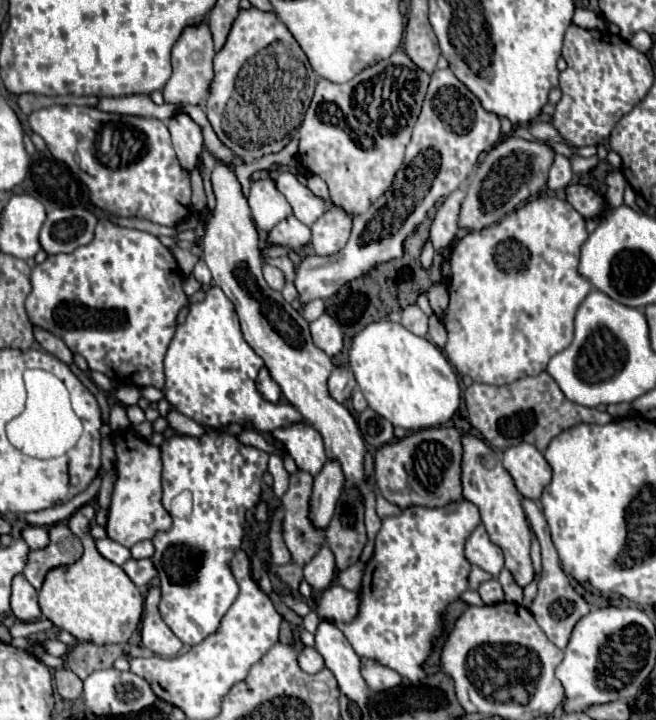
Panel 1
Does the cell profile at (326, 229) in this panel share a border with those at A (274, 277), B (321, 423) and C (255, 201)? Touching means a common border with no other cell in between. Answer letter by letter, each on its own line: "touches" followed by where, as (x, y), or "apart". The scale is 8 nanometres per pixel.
A: apart
B: apart
C: apart

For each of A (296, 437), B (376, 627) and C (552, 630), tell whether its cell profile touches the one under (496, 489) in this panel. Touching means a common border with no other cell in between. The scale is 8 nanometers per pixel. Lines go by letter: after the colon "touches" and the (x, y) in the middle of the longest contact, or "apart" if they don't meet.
A: apart
B: touches (475, 506)
C: touches (526, 517)

